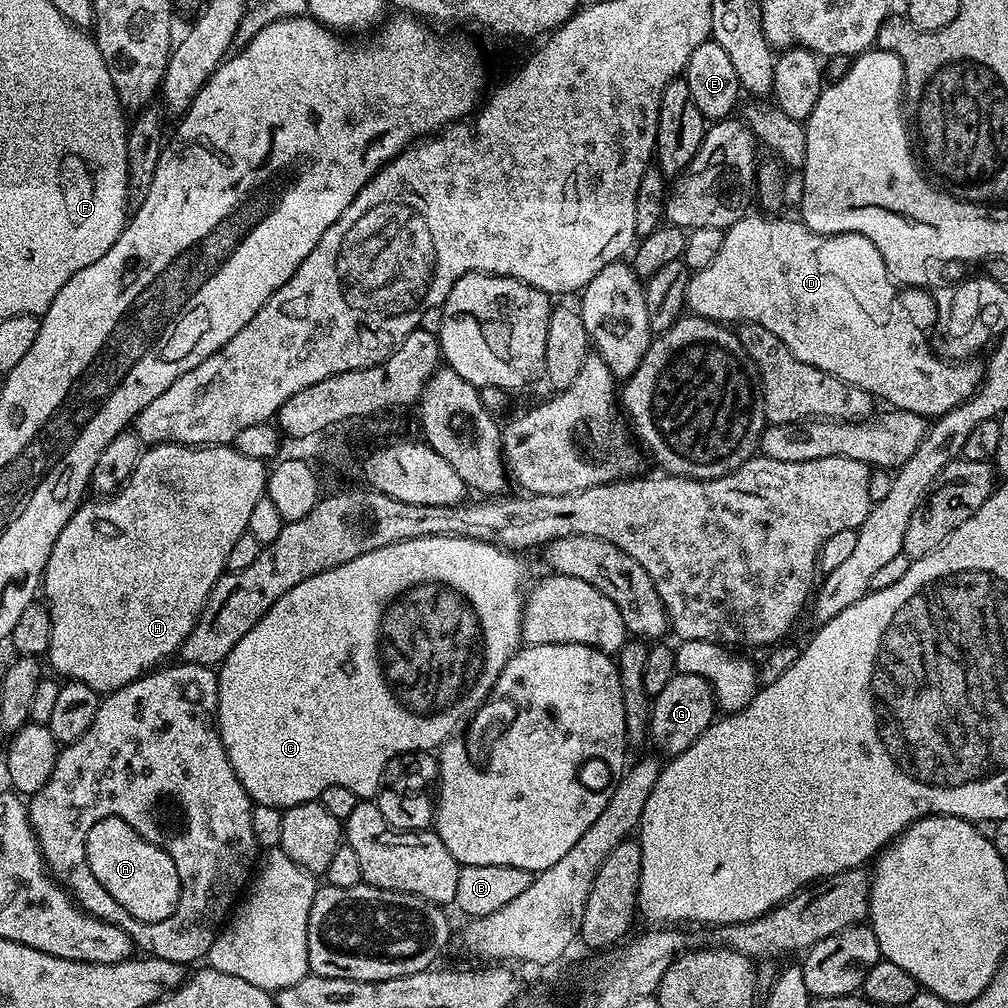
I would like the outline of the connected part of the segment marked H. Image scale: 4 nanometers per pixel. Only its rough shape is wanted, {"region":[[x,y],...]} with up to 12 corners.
{"region":[[153,444],[44,567],[55,675],[175,657],[265,499],[228,446]]}

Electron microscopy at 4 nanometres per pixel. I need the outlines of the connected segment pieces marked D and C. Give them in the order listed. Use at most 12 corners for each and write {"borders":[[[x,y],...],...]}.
{"borders":[[[746,215],[686,308],[925,418],[976,393],[857,232]],[[519,555],[300,580],[219,665],[257,804],[379,792],[493,695]]]}

